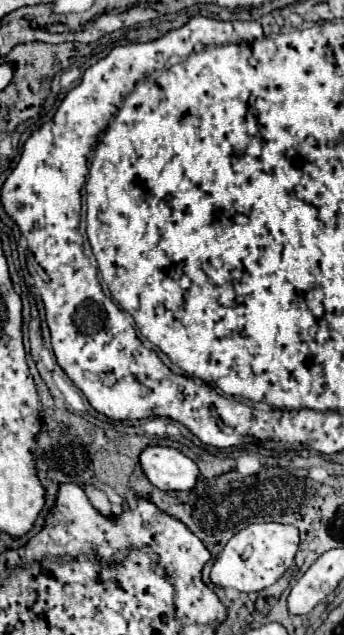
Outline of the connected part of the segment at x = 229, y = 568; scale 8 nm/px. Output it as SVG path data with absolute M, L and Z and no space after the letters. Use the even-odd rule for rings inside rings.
M268 522L268 524L250 524L240 530L236 536L228 540L220 556L216 558L210 580L214 586L224 590L234 588L238 592L260 592L272 586L294 562L294 554L298 550L298 530L288 524Z

